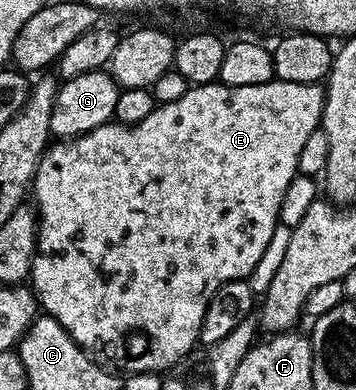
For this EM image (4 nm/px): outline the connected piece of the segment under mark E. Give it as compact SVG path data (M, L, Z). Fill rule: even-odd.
M280 79L265 85L240 87L226 87L218 81L200 83L188 86L185 97L158 104L153 113L149 113L145 121L137 121L137 125L112 121L75 139L52 142L37 165L33 184L37 234L29 286L35 293L38 306L71 334L81 350L100 360L112 359L119 363L120 372L163 373L186 359L187 354L199 343L201 317L205 317L205 309L213 293L217 293L217 289L229 281L251 276L253 269L257 269L257 261L261 261L261 253L265 253L269 245L269 237L273 237L273 229L280 226L281 197L285 197L289 181L293 181L298 172L297 157L301 157L301 148L309 133L320 130L323 122L323 92L324 88L317 83L293 85Z

